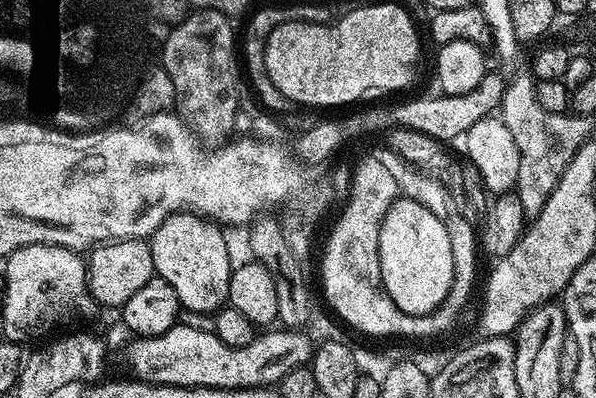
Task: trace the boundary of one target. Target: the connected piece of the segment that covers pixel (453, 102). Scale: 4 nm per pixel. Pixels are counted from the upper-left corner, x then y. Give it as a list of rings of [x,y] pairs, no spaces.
[[[489,70],[485,78],[481,80],[481,86],[465,95],[434,94],[435,96],[429,98],[407,100],[401,104],[371,106],[339,119],[343,124],[355,124],[355,128],[351,128],[351,135],[355,140],[362,139],[364,134],[371,134],[381,129],[385,132],[396,127],[403,127],[425,133],[442,142],[449,142],[457,137],[458,139],[464,137],[475,122],[498,111],[503,102],[506,85],[506,79],[503,80],[495,70]]]

